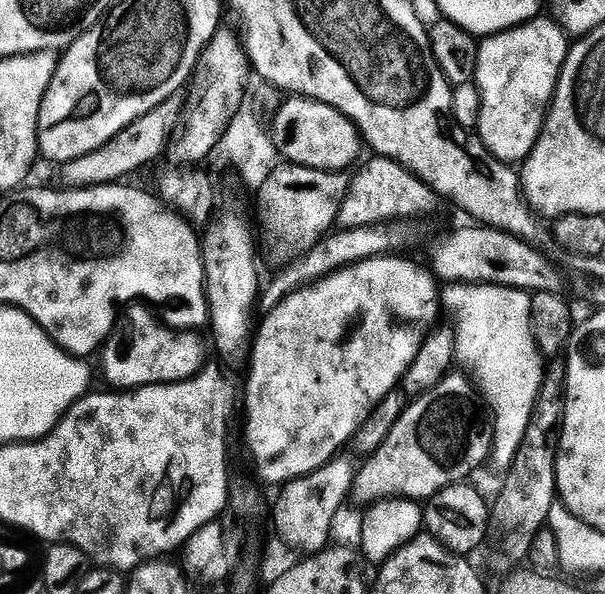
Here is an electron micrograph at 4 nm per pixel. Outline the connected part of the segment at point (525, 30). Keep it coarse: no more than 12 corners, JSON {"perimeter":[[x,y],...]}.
{"perimeter":[[548,16],[480,42],[478,137],[523,163],[569,49]]}

